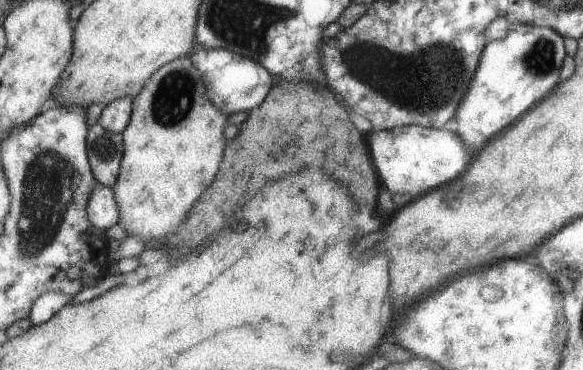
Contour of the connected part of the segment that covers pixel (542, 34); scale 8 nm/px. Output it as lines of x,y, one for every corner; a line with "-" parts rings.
516,23
509,26
506,38
489,40
476,69
475,77
472,79
470,88
464,95
455,116
457,122
455,133
459,134
468,150
471,150
475,155
478,154
491,139
505,132
536,102
540,104
540,100
550,96
550,92
560,82
560,68
562,68
564,58
566,58
564,37
555,30
546,27

